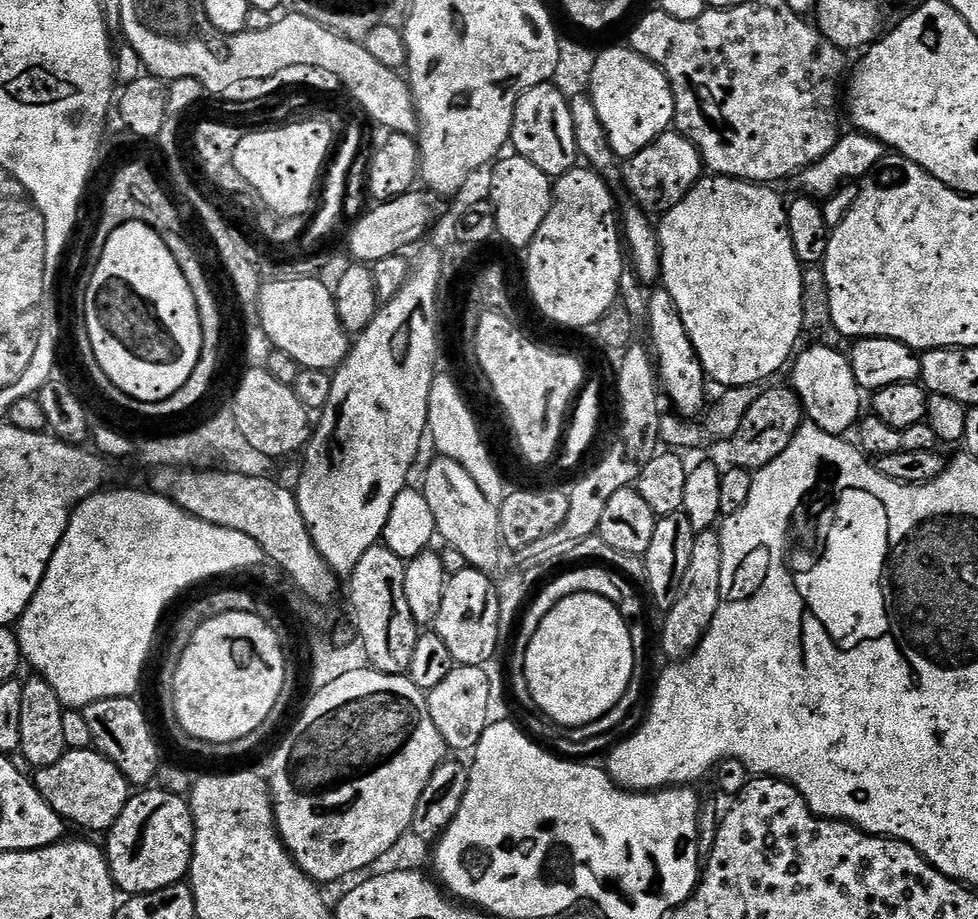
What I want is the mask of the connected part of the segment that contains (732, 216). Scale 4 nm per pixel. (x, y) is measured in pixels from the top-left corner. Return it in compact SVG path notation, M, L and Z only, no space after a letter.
M708 174L701 178L695 188L678 202L670 211L663 213L659 221L660 234L660 270L663 287L674 298L678 310L682 314L682 322L686 326L686 334L690 334L690 342L698 354L700 364L709 377L712 376L725 389L742 387L757 383L760 379L775 377L784 363L787 365L797 351L796 343L802 340L803 326L803 274L800 259L794 254L794 242L788 229L788 209L786 200L776 193L775 187L766 184L752 184L749 180L735 180L729 176Z

